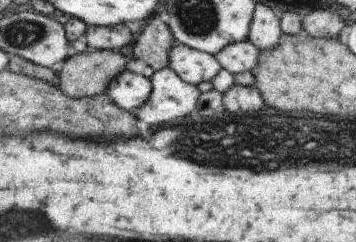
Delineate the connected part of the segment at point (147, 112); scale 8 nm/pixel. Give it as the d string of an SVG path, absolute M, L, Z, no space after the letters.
M168 67L155 71L150 78L153 84L152 94L148 102L144 102L134 113L136 118L139 118L142 136L148 136L162 126L173 126L180 117L190 116L197 109L197 101L201 96L200 88L182 79L173 68Z

